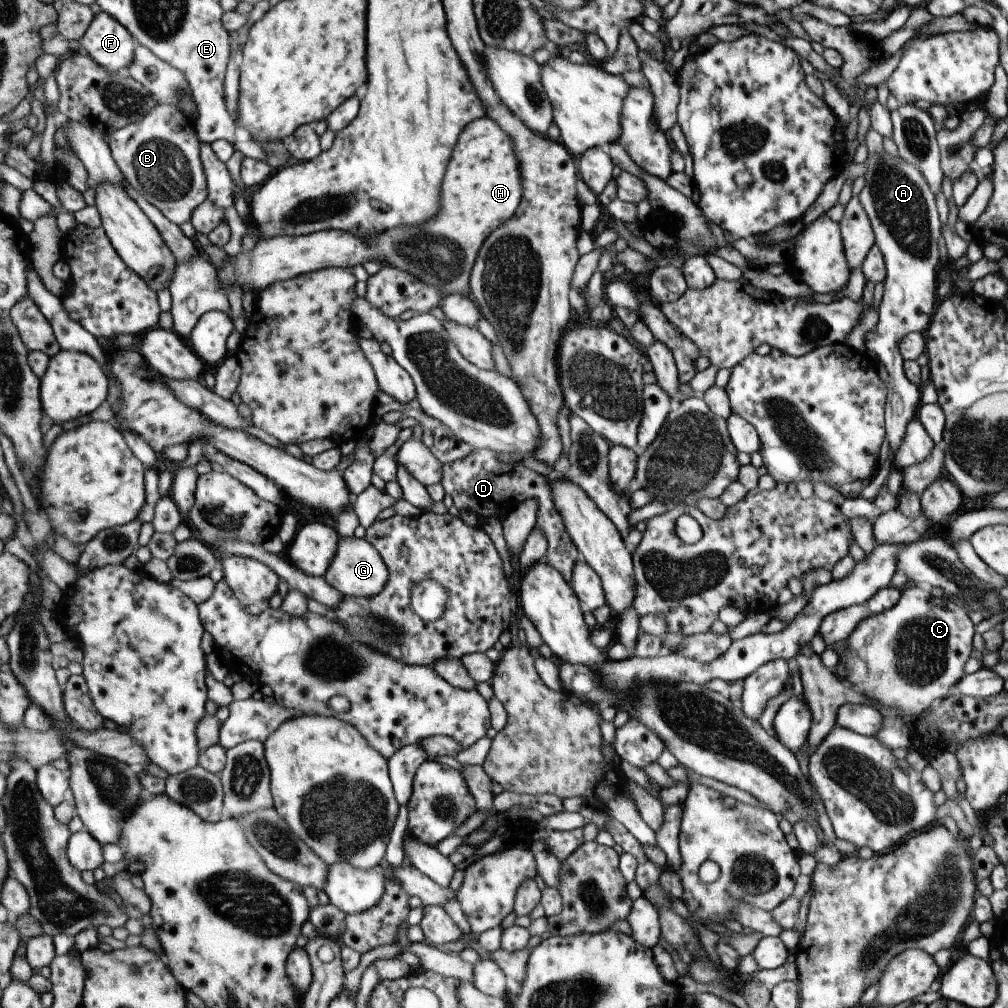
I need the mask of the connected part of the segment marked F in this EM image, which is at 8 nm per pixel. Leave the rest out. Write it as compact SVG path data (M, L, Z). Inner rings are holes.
M105 11L95 15L90 29L79 43L104 69L120 73L127 73L138 46L131 31Z

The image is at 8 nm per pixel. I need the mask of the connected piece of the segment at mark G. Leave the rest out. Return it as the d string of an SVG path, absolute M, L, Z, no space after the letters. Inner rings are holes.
M341 536L338 542L338 552L324 577L344 596L374 597L384 591L390 579L390 569L383 560L382 553L365 536L361 538Z

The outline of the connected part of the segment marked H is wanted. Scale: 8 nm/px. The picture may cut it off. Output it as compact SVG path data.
M483 117L463 129L459 144L455 148L455 156L451 158L451 168L447 170L443 180L443 204L439 214L434 219L415 225L401 225L394 229L380 232L374 237L369 237L365 242L363 237L344 230L326 230L311 233L310 235L287 235L273 237L272 239L260 238L251 252L240 252L232 259L228 256L228 263L220 269L216 267L218 279L222 287L229 288L237 282L240 289L259 294L263 289L279 281L286 281L308 272L321 271L329 267L355 267L361 266L365 261L374 261L389 264L399 270L415 275L419 280L441 290L443 296L460 294L464 297L471 296L470 278L474 264L477 262L483 243L487 238L505 224L522 203L524 190L522 185L522 172L514 141L502 129L502 126L491 117Z

